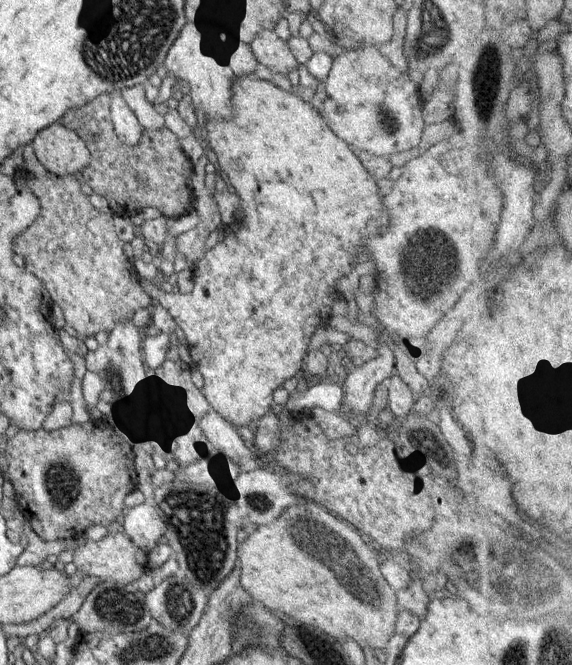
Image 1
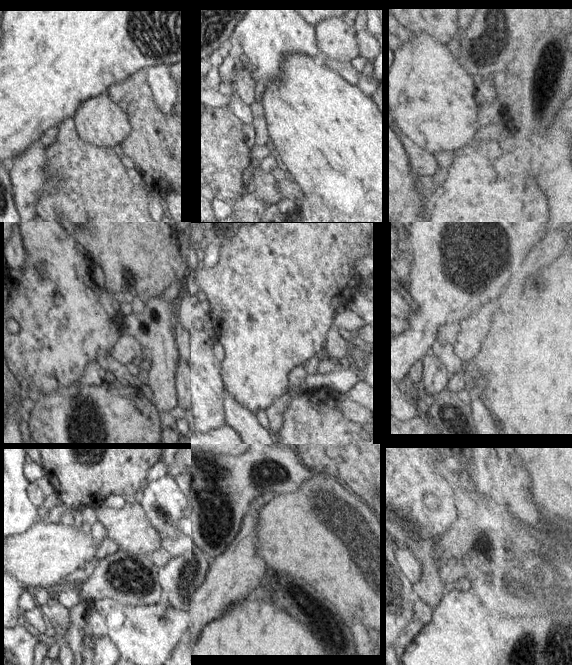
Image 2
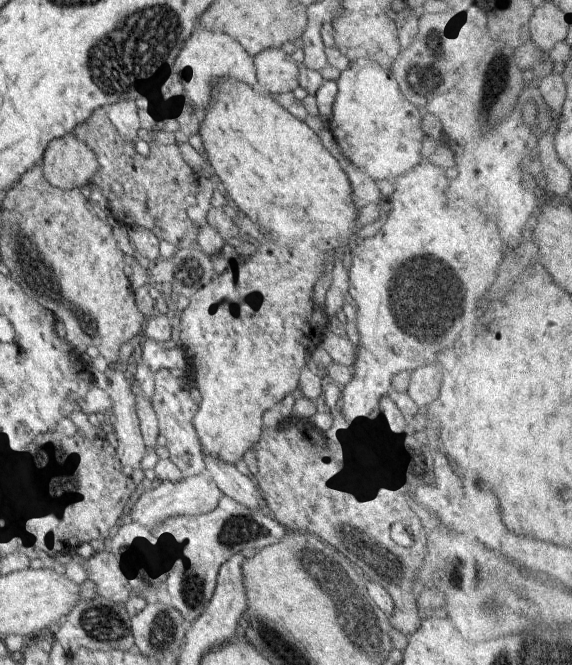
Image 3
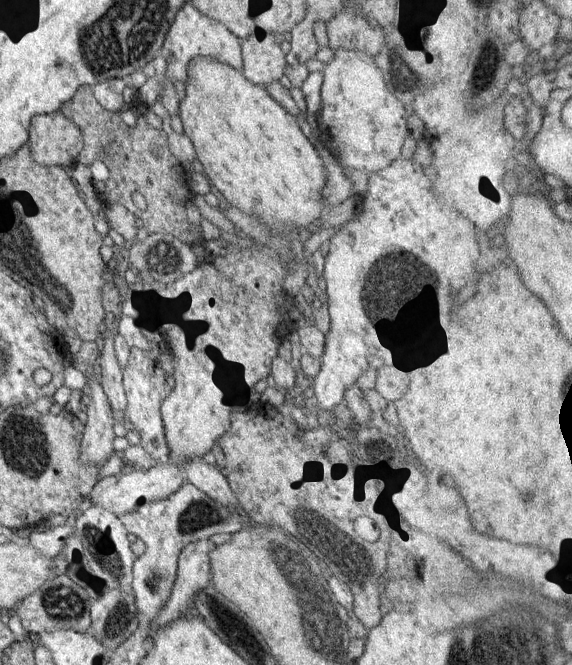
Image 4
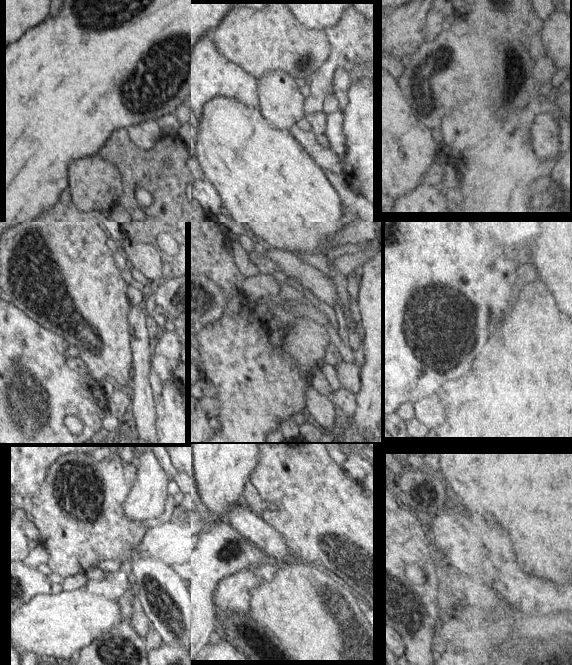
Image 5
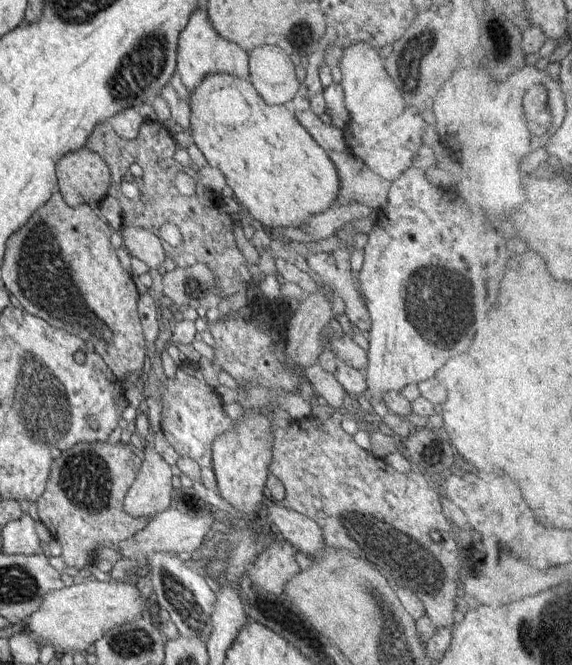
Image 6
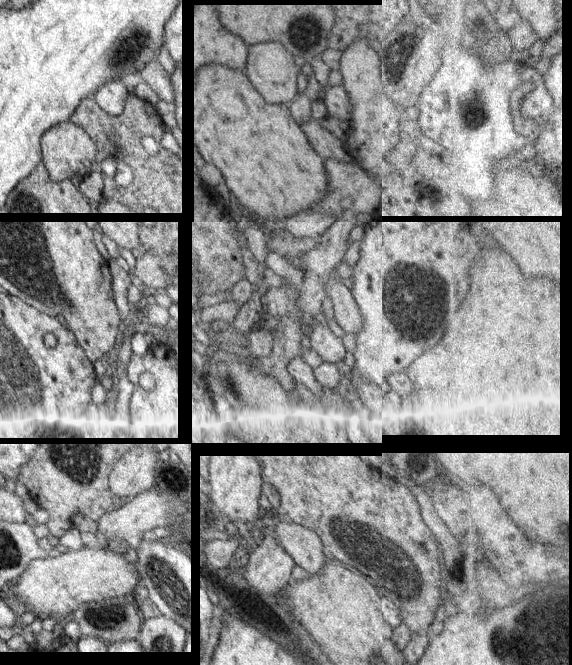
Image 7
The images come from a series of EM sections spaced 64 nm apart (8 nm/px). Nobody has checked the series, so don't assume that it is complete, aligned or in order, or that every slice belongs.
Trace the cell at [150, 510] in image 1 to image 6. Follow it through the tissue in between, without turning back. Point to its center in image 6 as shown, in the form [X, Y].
[187, 596]

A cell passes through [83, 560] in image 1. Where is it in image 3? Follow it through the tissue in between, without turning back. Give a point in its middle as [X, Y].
[103, 569]

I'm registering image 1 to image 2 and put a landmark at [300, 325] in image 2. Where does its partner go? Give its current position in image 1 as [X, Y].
[280, 347]

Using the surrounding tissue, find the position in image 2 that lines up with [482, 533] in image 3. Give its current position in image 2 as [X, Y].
[514, 506]

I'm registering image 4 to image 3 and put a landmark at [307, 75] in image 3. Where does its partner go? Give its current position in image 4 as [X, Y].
[293, 64]

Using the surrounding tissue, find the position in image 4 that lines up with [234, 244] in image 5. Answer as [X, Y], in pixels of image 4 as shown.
[203, 206]

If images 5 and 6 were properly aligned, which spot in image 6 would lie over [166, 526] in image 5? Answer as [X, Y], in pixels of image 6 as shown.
[171, 512]

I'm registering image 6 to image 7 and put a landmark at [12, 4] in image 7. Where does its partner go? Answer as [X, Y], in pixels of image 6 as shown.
[23, 32]

